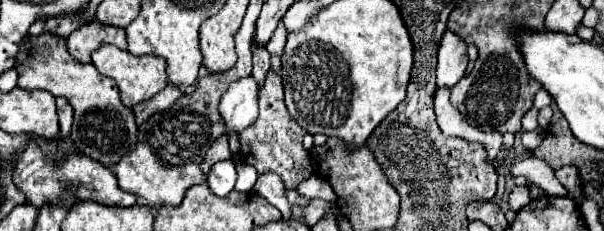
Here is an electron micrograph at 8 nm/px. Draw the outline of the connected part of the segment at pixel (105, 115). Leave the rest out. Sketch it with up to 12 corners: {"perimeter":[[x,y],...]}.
{"perimeter":[[26,36],[18,86],[64,96],[70,138],[112,168],[136,144],[134,112],[112,78],[66,40]]}

